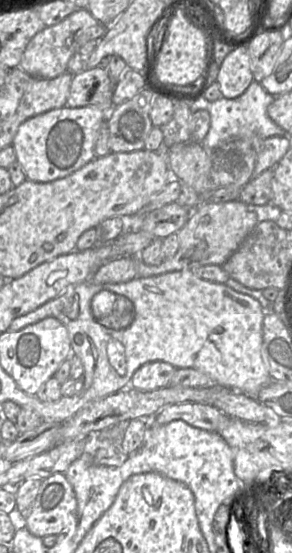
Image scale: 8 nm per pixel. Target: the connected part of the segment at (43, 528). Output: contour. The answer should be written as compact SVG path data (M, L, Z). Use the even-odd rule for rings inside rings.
M55 473L42 480L26 528L37 537L59 535L77 515L77 498L64 473Z

